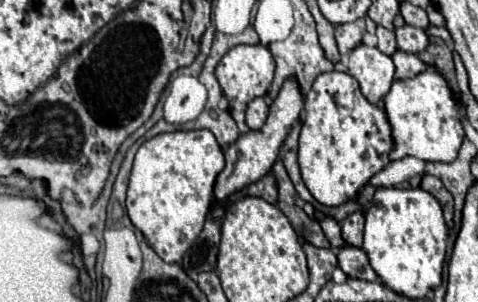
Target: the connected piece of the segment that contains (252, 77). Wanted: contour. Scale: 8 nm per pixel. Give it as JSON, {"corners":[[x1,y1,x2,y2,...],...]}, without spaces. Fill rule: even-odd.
{"corners":[[262,44,234,46,216,66,216,78,222,86,222,92,230,104,230,108,244,112,250,100,254,100,258,96,266,96,266,92,272,84,272,78,274,78,274,68,276,68,274,58,266,46,262,46]]}

